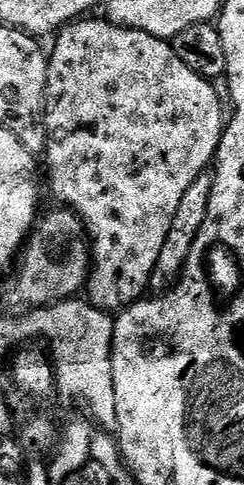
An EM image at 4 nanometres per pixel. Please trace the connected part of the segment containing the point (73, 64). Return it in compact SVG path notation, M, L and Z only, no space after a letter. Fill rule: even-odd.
M89 17L87 20L73 21L71 24L64 26L63 29L55 35L56 47L50 50L48 54L48 87L44 93L46 99L46 109L42 114L42 126L46 131L46 155L48 154L48 186L52 189L52 194L57 198L61 207L73 210L84 222L84 228L88 232L90 245L92 248L92 269L89 273L86 283L86 298L92 305L105 312L119 312L132 305L133 302L141 301L145 297L146 291L149 289L152 273L154 272L154 264L158 264L158 252L162 252L162 244L166 244L166 236L170 236L170 224L174 224L174 212L178 212L178 204L182 204L182 196L186 196L186 191L190 189L190 184L194 184L194 180L198 180L200 174L205 173L213 165L216 149L220 146L220 137L224 134L226 125L226 110L220 107L220 98L216 95L216 90L209 79L198 76L198 72L194 72L190 68L186 68L186 64L182 64L182 60L178 60L178 56L174 52L171 41L163 38L155 38L146 32L138 32L131 30L125 26L115 26L113 22Z

